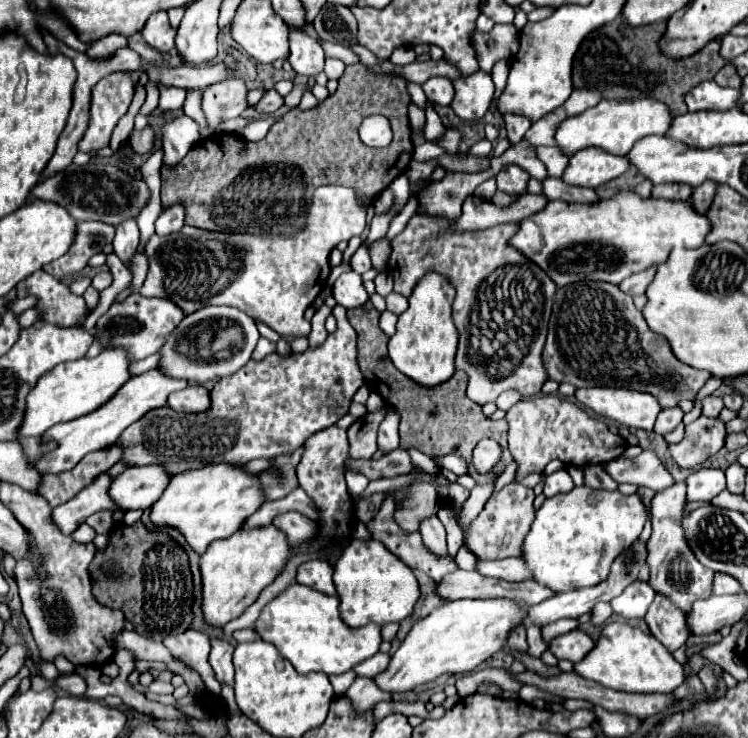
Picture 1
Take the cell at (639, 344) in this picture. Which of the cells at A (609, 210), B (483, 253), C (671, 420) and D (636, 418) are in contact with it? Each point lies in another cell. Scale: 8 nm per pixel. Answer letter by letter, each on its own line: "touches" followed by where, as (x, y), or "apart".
A: touches (590, 280)
B: touches (547, 334)
C: touches (670, 407)
D: touches (626, 388)

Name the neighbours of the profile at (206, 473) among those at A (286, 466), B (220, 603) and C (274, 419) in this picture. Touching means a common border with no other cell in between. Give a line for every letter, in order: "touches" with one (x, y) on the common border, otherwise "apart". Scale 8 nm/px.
A: touches (262, 486)
B: touches (220, 539)
C: touches (209, 464)

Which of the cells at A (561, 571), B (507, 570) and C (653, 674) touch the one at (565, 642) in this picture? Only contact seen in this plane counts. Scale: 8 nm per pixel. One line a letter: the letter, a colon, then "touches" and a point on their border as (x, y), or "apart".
A: apart
B: apart
C: touches (585, 654)

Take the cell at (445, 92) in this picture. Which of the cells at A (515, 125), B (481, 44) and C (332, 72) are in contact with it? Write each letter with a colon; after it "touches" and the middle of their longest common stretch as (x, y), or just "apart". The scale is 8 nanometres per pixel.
A: apart
B: apart
C: apart

